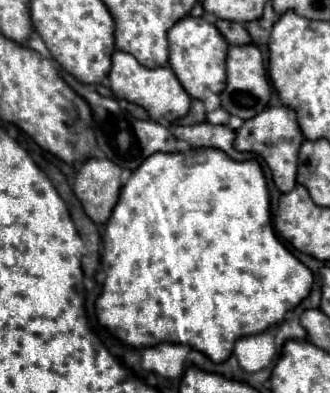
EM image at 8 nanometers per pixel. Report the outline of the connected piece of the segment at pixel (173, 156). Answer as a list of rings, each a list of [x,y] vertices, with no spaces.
[[[205,148],[205,162],[185,166],[181,152],[155,152],[147,156],[139,168],[135,168],[129,176],[129,180],[123,184],[119,200],[111,212],[111,218],[107,220],[107,228],[103,234],[103,256],[101,264],[105,270],[105,284],[103,292],[97,298],[97,318],[99,324],[105,326],[113,336],[121,338],[123,342],[131,344],[133,348],[149,348],[157,346],[161,342],[175,342],[175,344],[189,344],[197,348],[199,352],[207,354],[213,362],[225,362],[233,346],[239,338],[259,334],[267,330],[269,326],[277,326],[283,316],[293,310],[303,298],[309,296],[311,284],[313,284],[313,274],[311,270],[301,264],[275,236],[273,226],[271,226],[271,214],[269,214],[269,192],[267,192],[267,182],[263,176],[263,170],[257,160],[245,160],[237,162],[229,158],[223,150],[219,148]]]

